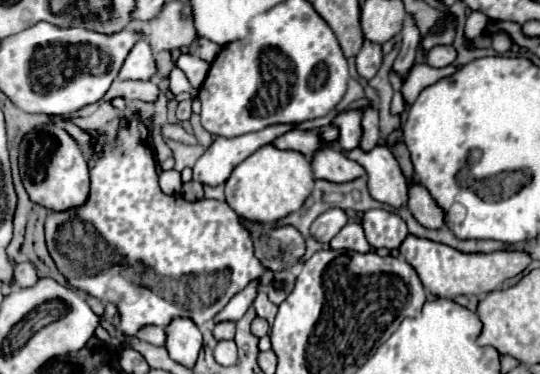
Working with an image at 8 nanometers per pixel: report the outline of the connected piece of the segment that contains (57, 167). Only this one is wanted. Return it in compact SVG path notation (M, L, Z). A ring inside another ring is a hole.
M46 123L24 135L20 143L18 163L22 183L34 203L44 205L52 211L64 211L70 207L84 205L90 187L88 163L80 145L62 127Z

